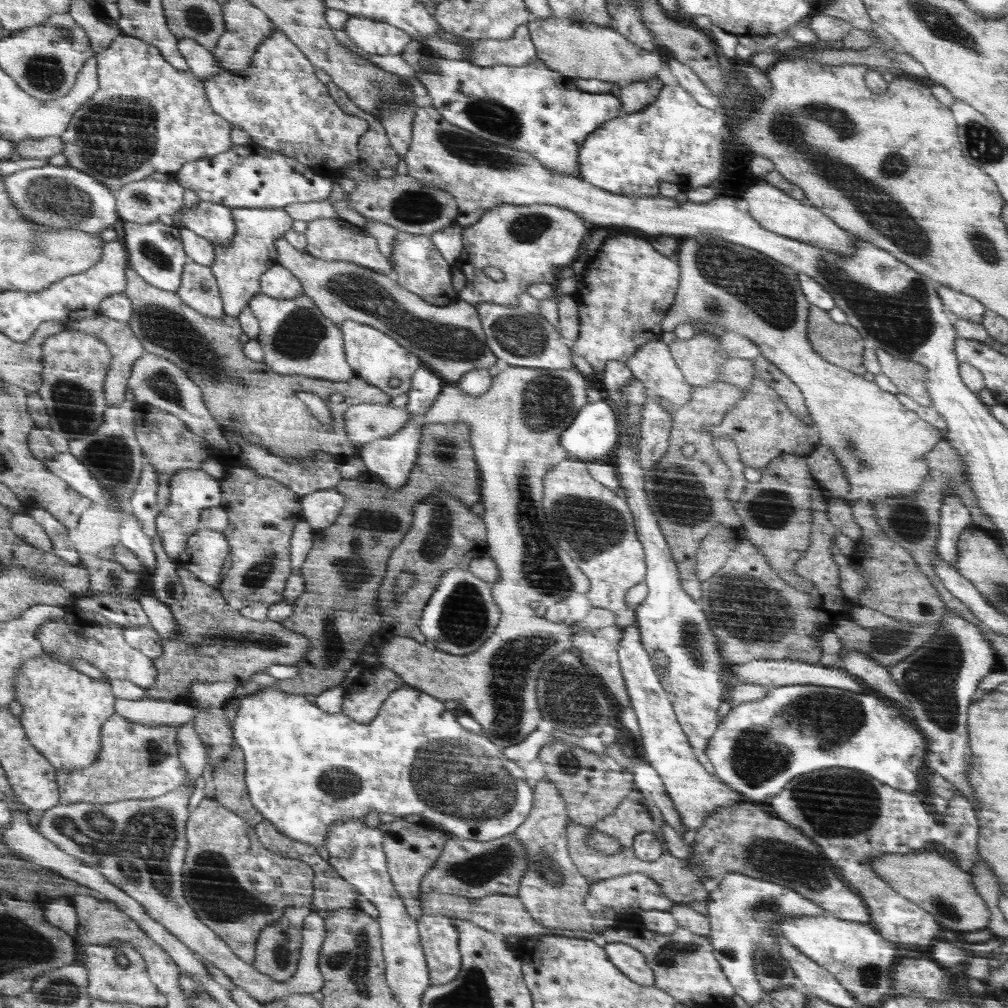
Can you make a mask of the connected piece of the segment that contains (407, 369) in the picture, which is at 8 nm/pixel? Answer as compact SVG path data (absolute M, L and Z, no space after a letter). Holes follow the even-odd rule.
M344 321L338 326L345 338L345 355L349 365L353 367L356 376L365 379L372 386L380 387L382 391L393 398L408 394L412 389L413 375L422 366L422 362L408 348L398 343L392 336L380 331L377 327L356 321ZM390 378L398 378L400 385L390 385Z

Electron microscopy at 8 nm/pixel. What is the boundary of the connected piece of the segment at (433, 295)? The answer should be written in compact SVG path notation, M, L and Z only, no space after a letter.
M399 231L394 237L391 259L394 264L393 278L402 288L417 294L428 304L448 306L458 302L457 290L453 284L454 266L442 258L429 237Z

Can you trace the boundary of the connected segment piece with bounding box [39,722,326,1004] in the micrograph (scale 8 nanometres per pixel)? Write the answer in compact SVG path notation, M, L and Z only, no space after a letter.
M196 722L180 726L178 740L181 743L182 762L191 776L187 786L152 799L108 804L61 802L53 809L45 810L39 822L39 831L68 854L92 864L96 870L108 876L110 882L140 901L148 914L164 924L186 946L200 954L201 958L224 971L236 985L241 986L252 998L261 1002L260 1004L278 1001L296 993L318 992L325 984L318 963L326 936L325 924L318 912L310 914L305 921L304 945L297 972L288 981L278 981L262 974L254 965L244 962L213 927L208 926L199 917L192 904L188 903L185 864L190 848L189 820L193 816L190 811L190 798L195 790L195 780L206 772L204 766L208 766L209 752Z

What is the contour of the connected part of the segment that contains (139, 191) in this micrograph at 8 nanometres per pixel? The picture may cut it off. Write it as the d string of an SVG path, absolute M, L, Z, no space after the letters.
M158 172L144 180L124 186L124 189L117 193L117 205L122 220L138 224L152 224L159 221L164 214L173 217L178 215L186 207L185 195L186 188L178 182L177 173Z

